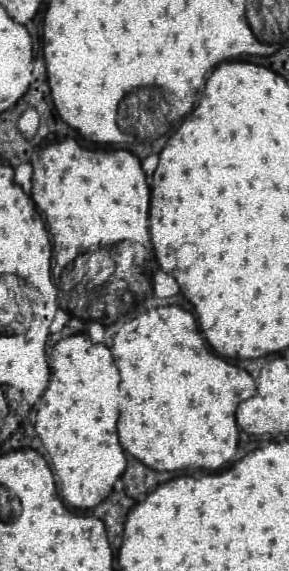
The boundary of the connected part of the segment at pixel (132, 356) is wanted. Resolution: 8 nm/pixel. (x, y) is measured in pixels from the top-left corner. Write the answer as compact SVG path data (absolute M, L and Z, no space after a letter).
M158 308L138 316L116 336L114 360L122 376L118 436L124 450L144 466L166 472L186 468L215 472L228 465L240 442L236 410L244 398L254 396L256 382L248 372L226 362L208 348L190 312L182 308Z

